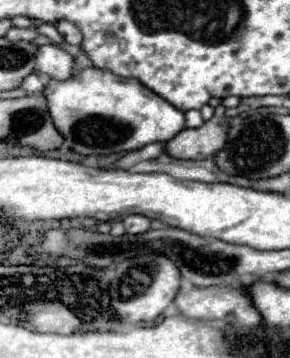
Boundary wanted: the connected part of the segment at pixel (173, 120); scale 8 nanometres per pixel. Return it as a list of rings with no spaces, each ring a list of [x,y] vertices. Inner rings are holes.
[[[83,69],[73,79],[51,79],[45,87],[49,113],[57,131],[81,155],[109,155],[135,151],[155,141],[169,141],[185,129],[185,113],[149,91],[135,79],[121,79],[111,71]]]

